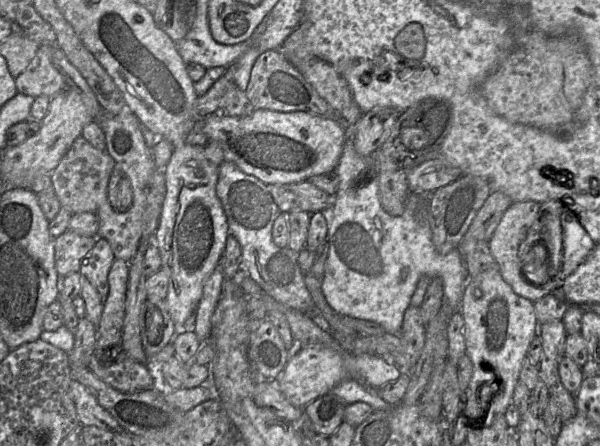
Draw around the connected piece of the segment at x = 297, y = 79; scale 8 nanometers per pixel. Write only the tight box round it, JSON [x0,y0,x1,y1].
[245,50,348,128]

